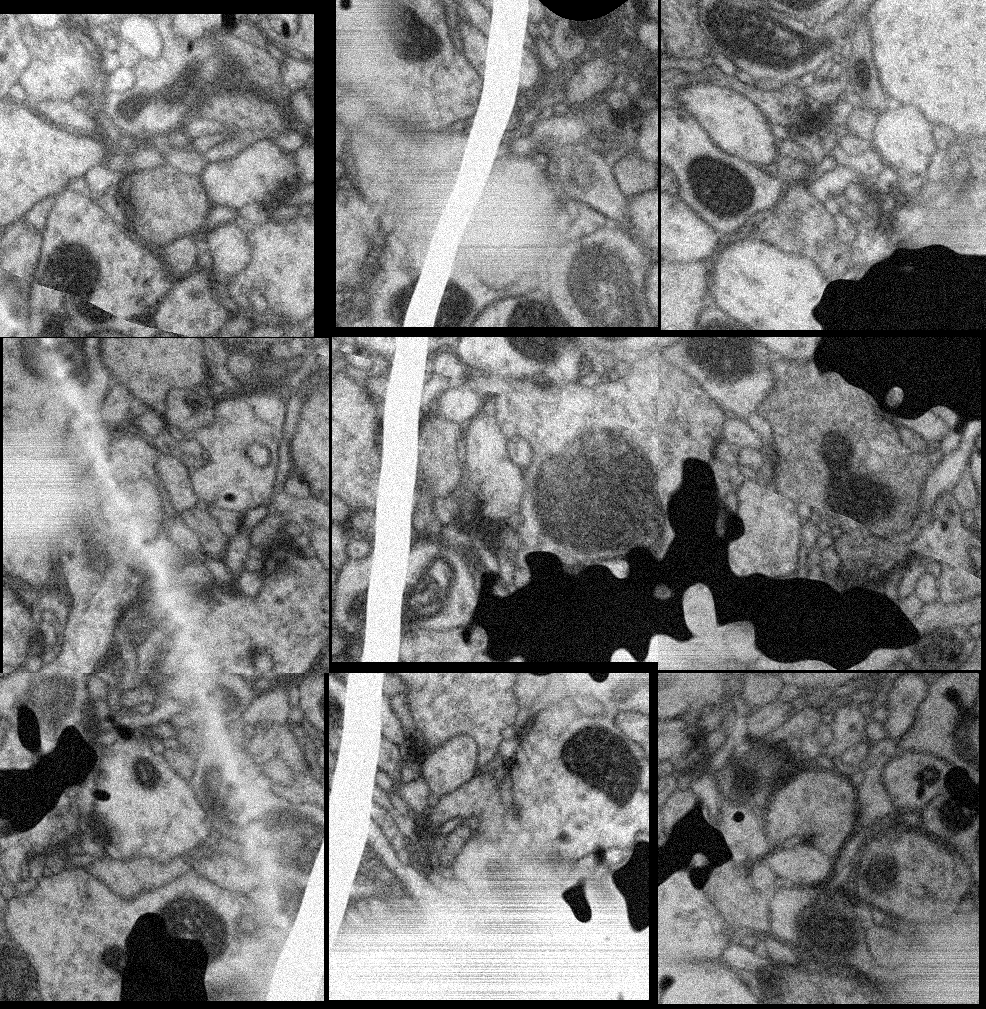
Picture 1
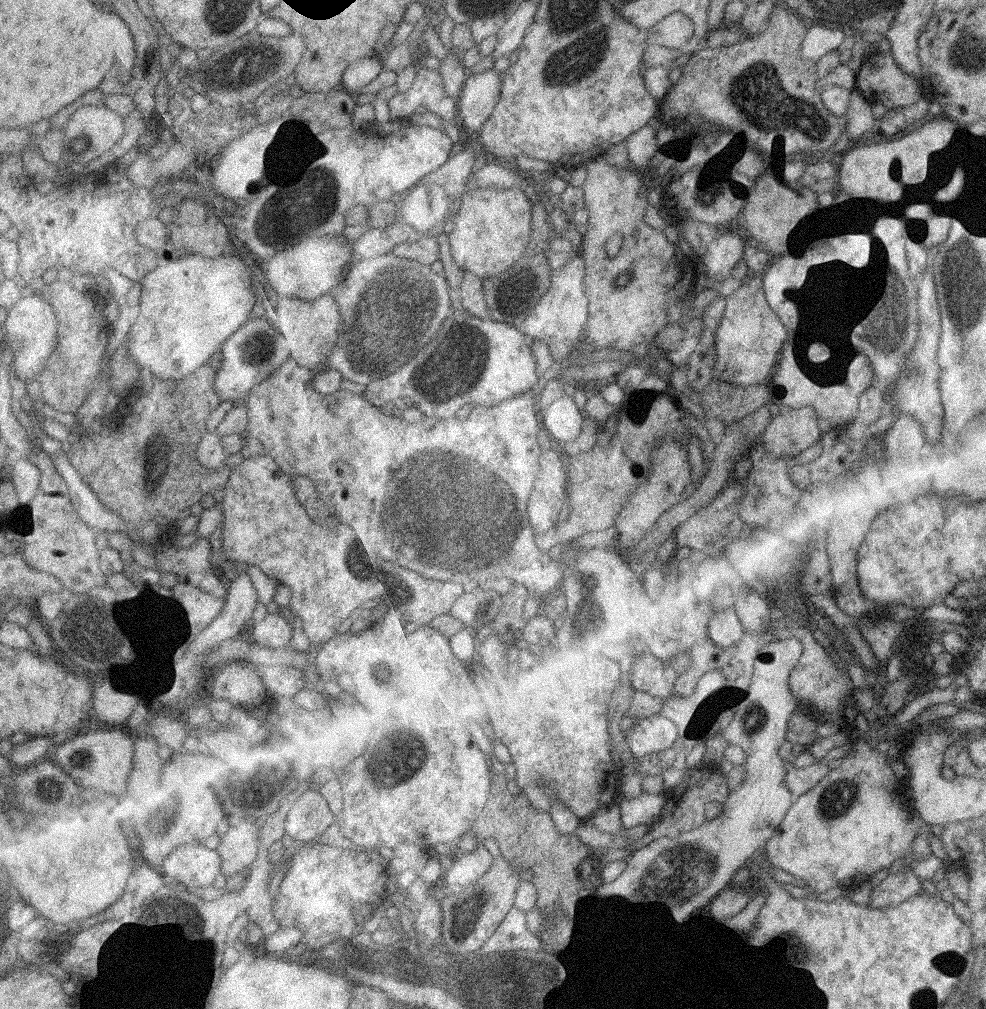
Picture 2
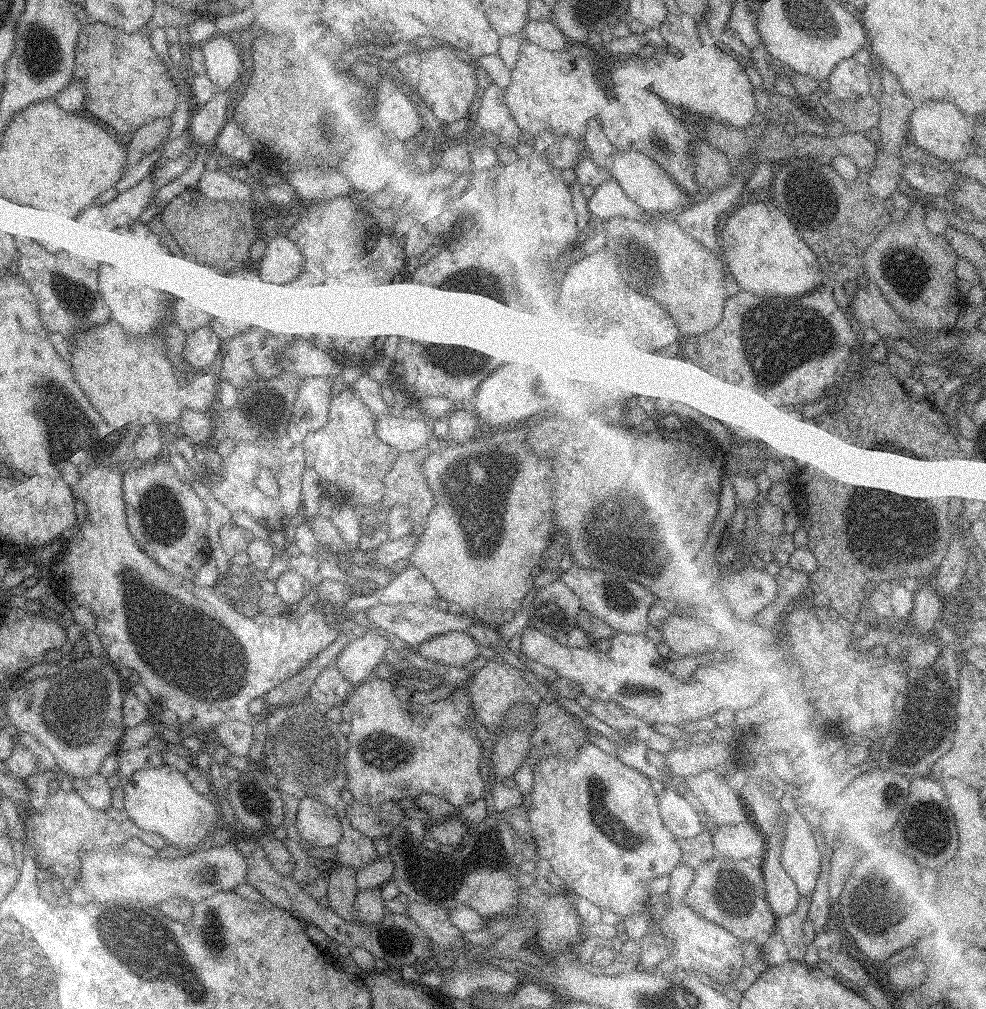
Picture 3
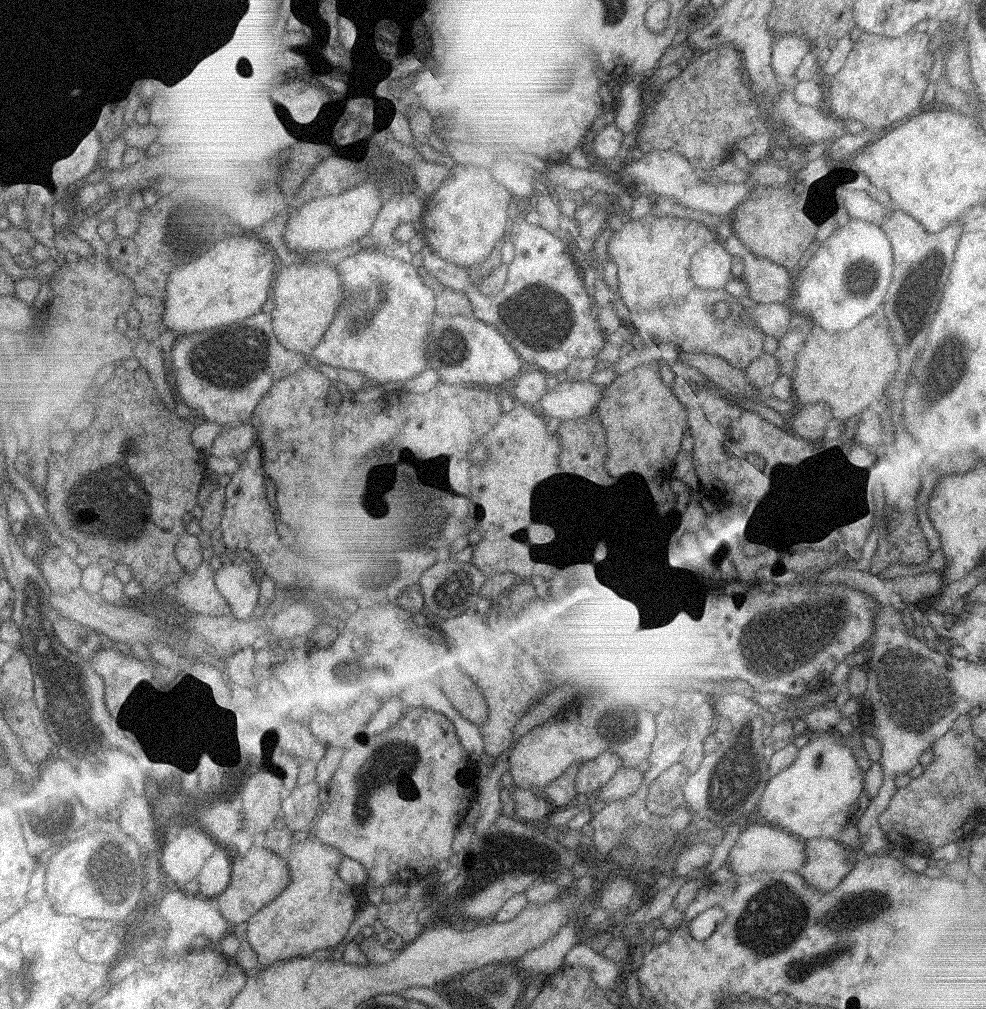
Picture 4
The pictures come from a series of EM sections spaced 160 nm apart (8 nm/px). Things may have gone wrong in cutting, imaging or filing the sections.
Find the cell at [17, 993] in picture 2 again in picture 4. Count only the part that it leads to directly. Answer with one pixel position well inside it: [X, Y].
[48, 940]

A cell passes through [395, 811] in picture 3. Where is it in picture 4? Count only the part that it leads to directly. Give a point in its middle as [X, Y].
[625, 782]

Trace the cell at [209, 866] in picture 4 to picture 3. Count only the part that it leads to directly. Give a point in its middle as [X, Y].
[782, 894]

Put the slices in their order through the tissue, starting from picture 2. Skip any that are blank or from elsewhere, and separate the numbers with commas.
2, 1, 4, 3

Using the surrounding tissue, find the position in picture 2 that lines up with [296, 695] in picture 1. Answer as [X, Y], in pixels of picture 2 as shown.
[677, 730]

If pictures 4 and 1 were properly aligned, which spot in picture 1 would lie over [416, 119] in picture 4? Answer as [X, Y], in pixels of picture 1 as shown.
[571, 111]

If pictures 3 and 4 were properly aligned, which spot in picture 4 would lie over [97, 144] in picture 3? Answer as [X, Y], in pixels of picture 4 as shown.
[897, 146]

